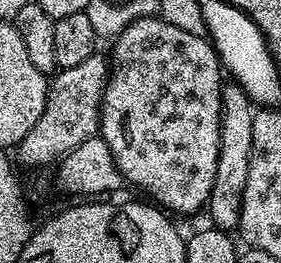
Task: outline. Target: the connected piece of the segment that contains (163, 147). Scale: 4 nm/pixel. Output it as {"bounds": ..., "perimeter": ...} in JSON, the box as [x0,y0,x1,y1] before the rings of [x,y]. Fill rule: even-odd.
{"bounds":[98,16,222,215],"perimeter":[[[159,16],[134,20],[114,39],[111,46],[112,58],[110,54],[110,65],[108,66],[107,81],[104,84],[104,94],[100,97],[98,134],[99,137],[104,139],[106,148],[109,149],[116,171],[127,185],[129,182],[130,185],[145,190],[149,194],[147,197],[155,205],[171,212],[173,215],[192,214],[195,210],[203,211],[208,205],[208,197],[214,188],[214,172],[218,168],[218,156],[220,155],[222,89],[220,74],[222,75],[222,67],[220,58],[216,54],[216,47],[212,45],[208,38],[193,36],[191,32],[186,32],[183,28],[174,28],[174,24],[166,24],[166,20],[162,20]]]}

